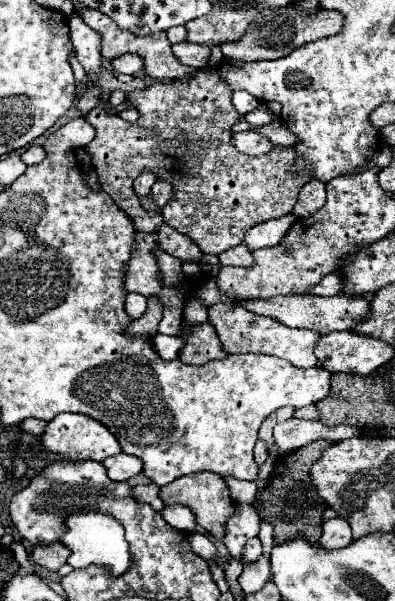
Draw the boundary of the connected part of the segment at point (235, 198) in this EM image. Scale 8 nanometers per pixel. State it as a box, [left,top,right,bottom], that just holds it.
[84,67,308,255]

